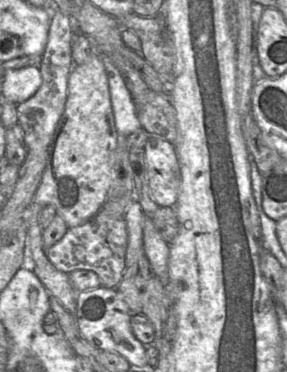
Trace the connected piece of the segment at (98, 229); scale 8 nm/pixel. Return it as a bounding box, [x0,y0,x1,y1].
[45,205,128,290]

